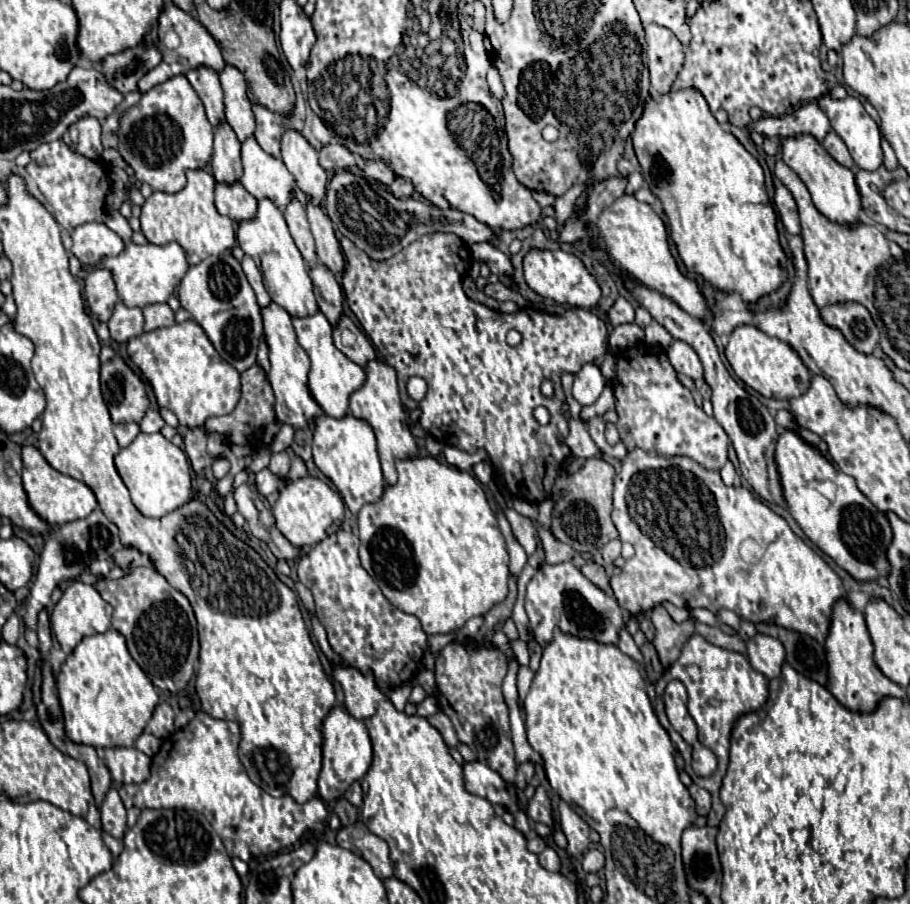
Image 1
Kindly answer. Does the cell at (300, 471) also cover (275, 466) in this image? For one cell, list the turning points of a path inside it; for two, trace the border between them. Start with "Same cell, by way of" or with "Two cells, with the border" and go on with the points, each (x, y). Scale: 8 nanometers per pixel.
Two cells, with the border (287, 451), (290, 454), (290, 457), (292, 458), (292, 464), (290, 465), (289, 472)

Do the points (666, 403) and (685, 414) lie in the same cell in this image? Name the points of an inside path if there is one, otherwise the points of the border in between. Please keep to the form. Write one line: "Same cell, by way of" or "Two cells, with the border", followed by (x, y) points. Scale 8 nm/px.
Same cell, by way of (683, 406)

